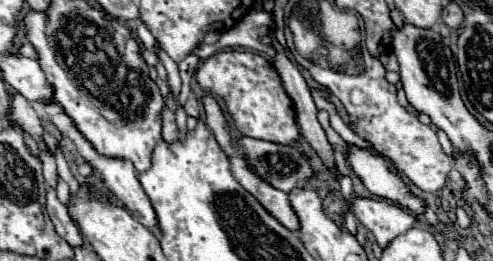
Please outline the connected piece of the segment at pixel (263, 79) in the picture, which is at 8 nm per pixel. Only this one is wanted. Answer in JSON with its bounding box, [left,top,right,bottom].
[197,51,299,145]

